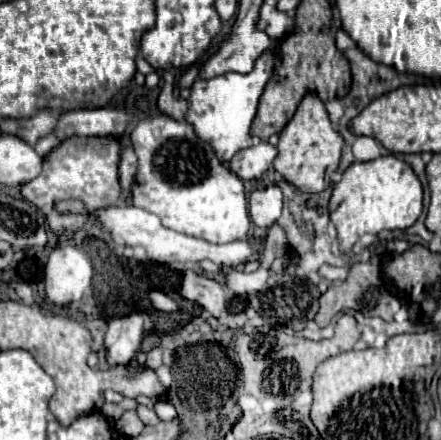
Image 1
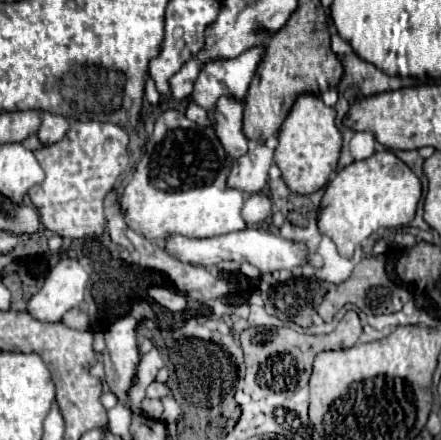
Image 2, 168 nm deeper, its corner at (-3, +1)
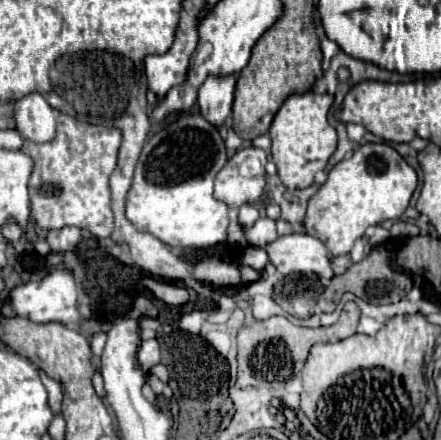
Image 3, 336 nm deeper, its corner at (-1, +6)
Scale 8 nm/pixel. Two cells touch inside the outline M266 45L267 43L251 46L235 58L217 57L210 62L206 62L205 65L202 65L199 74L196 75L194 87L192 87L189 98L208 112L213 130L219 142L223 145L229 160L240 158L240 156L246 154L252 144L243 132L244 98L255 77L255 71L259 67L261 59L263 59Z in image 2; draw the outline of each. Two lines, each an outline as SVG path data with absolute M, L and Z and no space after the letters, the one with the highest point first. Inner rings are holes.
M267 43L251 46L251 48L247 48L247 50L241 52L239 56L235 56L235 58L217 57L210 62L206 62L205 65L202 65L199 74L196 75L194 87L192 87L192 93L189 98L199 104L206 112L211 111L212 106L215 106L215 101L219 97L224 96L224 94L230 94L235 96L235 98L244 99L255 77L255 71L259 67L261 59L263 59L266 45Z
M230 94L219 97L215 101L215 106L212 106L211 111L208 112L213 130L229 160L246 154L252 144L243 132L244 112L244 99L235 98Z

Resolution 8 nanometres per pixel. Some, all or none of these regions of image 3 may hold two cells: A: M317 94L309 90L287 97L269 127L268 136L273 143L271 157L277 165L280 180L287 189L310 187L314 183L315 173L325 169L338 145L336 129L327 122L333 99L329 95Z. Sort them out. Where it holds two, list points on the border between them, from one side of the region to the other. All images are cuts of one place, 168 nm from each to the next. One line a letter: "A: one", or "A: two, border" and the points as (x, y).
A: one

